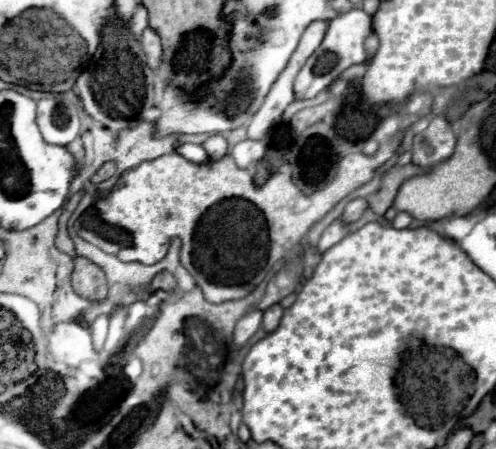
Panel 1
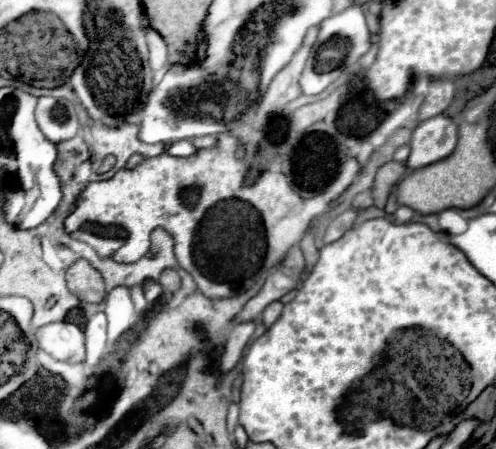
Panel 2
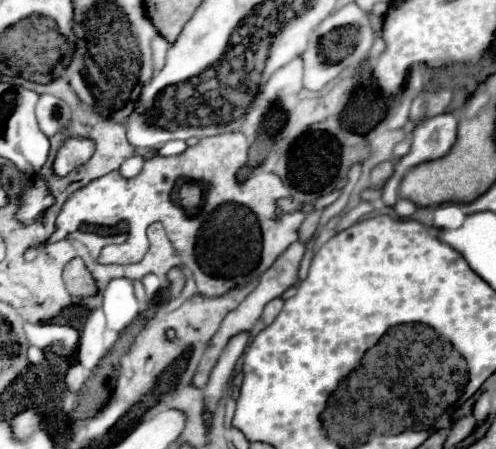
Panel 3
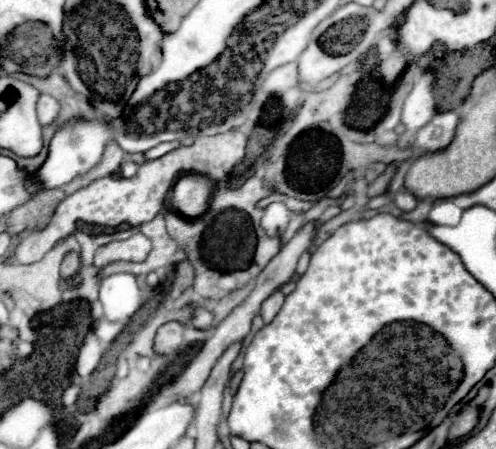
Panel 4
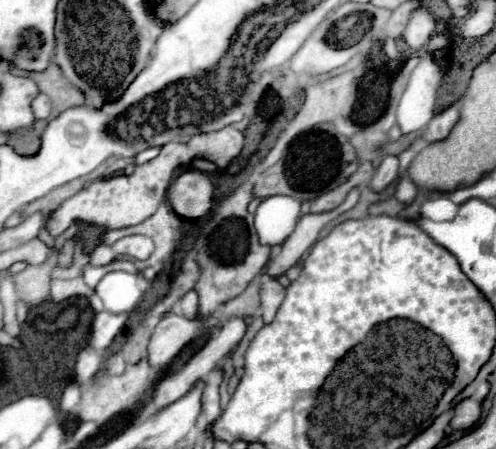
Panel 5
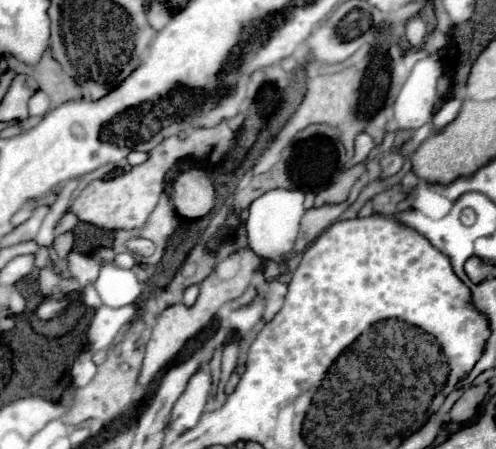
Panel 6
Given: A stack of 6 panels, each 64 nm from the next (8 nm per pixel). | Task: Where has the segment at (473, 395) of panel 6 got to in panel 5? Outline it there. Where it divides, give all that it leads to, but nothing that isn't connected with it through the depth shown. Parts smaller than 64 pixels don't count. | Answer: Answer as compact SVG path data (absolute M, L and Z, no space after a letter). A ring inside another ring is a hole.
M464 398L460 404L454 408L454 416L450 426L454 430L470 430L480 418L480 402L474 398Z

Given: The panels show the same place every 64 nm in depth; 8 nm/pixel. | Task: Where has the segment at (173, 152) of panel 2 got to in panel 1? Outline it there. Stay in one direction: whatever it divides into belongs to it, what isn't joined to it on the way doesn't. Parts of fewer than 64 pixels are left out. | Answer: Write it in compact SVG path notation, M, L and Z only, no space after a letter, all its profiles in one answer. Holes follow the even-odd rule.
M180 144L176 148L176 152L182 154L184 158L202 158L202 160L196 160L196 162L206 162L208 160L206 150L202 146L198 146L198 144Z

